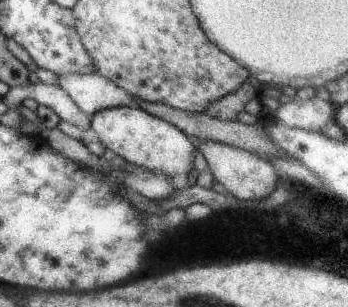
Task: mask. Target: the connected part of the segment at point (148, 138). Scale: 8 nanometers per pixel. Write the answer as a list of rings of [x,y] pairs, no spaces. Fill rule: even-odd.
[[[137,106],[97,111],[91,116],[90,127],[107,154],[121,156],[123,160],[146,168],[149,172],[161,173],[171,179],[175,174],[187,175],[187,172],[194,168],[197,148],[189,142],[186,134]]]

